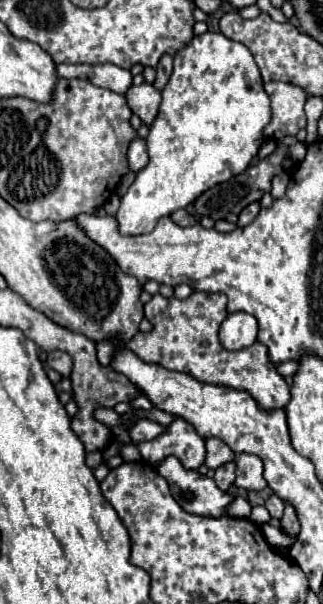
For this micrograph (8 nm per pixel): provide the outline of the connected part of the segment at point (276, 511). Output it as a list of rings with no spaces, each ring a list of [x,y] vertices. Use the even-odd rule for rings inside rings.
[[[274,493],[274,495],[270,495],[270,499],[266,501],[266,509],[270,511],[270,515],[272,515],[274,519],[280,519],[280,517],[282,517],[282,511],[284,511],[284,501]]]

